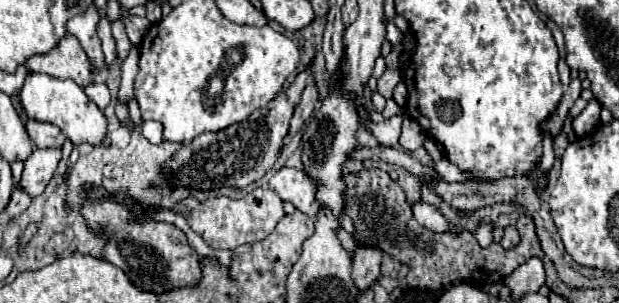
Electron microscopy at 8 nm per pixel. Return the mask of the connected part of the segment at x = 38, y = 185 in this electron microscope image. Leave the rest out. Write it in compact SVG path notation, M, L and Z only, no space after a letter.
M35 148L33 154L25 160L25 168L17 186L31 198L39 196L45 190L51 176L55 174L59 160L61 160L59 148L47 148L47 150Z

